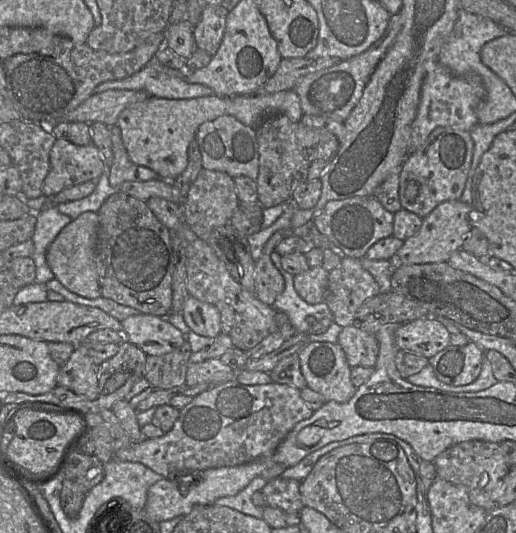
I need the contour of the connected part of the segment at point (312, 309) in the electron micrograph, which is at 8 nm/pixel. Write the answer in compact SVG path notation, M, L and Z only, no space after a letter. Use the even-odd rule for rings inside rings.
M276 251L271 253L270 258L285 281L284 290L276 298L273 306L277 311L286 314L297 333L309 334L311 325L306 321L307 316L313 316L317 321L325 317L333 319L333 314L324 301L308 304L298 295L294 288L294 276L284 270L281 256Z

